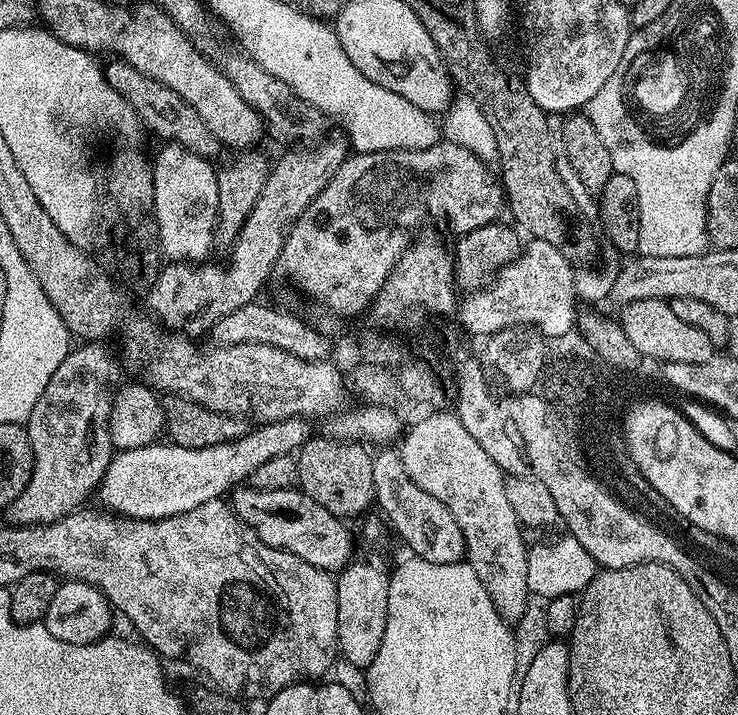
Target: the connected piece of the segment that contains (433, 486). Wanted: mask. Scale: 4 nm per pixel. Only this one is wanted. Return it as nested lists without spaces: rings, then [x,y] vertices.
[[[440,411],[421,415],[424,417],[403,433],[398,444],[402,466],[426,494],[434,494],[454,514],[454,522],[462,530],[467,563],[476,569],[478,580],[486,586],[486,594],[490,594],[501,618],[517,622],[530,605],[526,584],[529,545],[524,544],[525,529],[506,499],[506,473],[478,446],[455,411]]]

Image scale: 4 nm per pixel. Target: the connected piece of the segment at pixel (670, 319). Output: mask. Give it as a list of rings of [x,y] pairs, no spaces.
[[[639,300],[623,305],[624,312],[618,317],[619,326],[626,332],[627,338],[633,342],[641,357],[659,362],[706,362],[714,355],[714,345],[698,326],[690,326],[690,322],[682,322],[678,314],[674,314],[671,303],[663,300]]]

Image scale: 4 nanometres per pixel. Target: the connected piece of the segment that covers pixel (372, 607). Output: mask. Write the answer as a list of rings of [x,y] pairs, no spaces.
[[[378,553],[353,559],[336,576],[338,590],[338,652],[341,657],[354,666],[367,670],[382,646],[382,634],[386,634],[388,617],[388,599],[390,586],[388,577],[390,564],[387,564]]]

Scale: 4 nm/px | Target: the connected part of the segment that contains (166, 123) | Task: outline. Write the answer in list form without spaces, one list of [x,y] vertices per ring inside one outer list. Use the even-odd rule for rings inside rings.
[[[112,58],[109,61],[109,64],[103,65],[104,77],[113,89],[123,96],[143,125],[145,123],[156,131],[165,141],[181,144],[186,150],[199,156],[216,158],[222,151],[220,141],[214,138],[214,134],[210,134],[206,122],[202,122],[202,118],[198,118],[194,109],[178,94],[174,94],[170,86],[162,86],[162,82],[156,82],[154,78],[142,74],[125,60]]]

